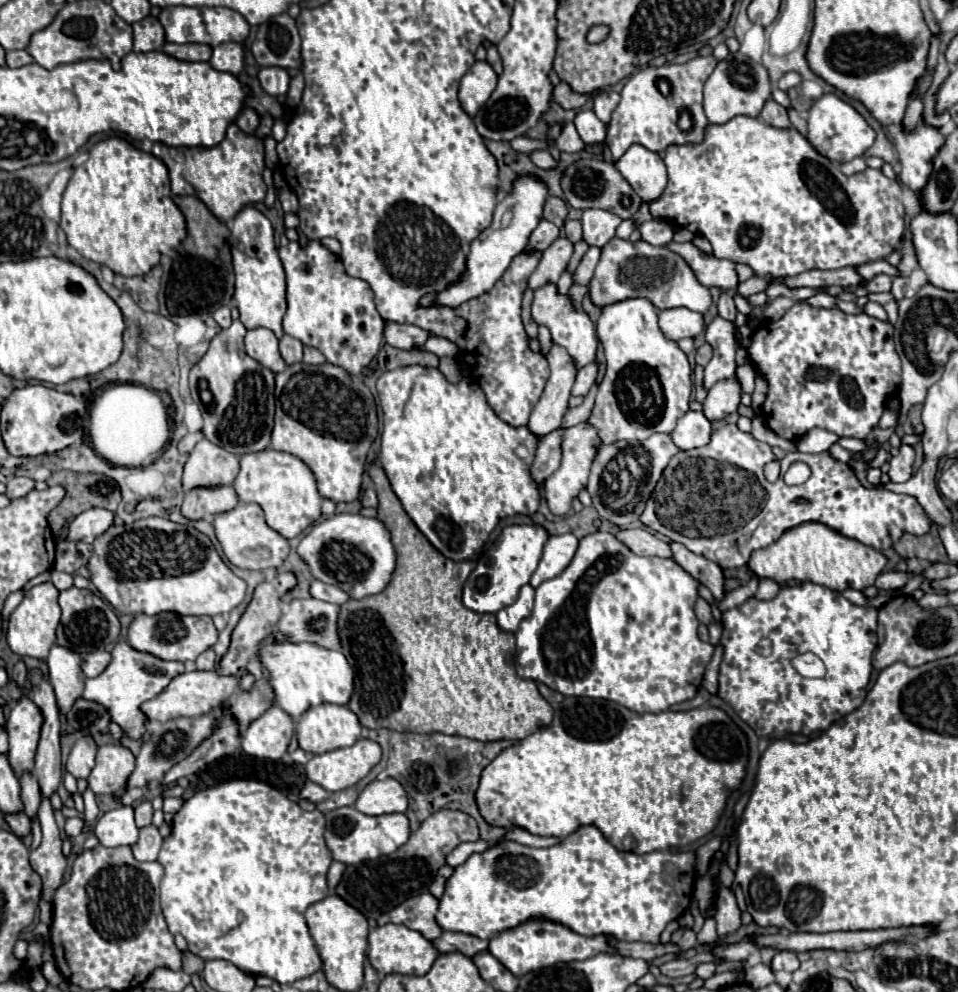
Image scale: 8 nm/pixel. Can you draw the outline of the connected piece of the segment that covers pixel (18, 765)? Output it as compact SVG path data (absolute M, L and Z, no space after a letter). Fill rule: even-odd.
M22 695L14 703L6 723L6 731L10 739L8 761L16 775L34 769L42 721L44 721L42 711L38 709L38 705L34 705L34 701L30 701L28 695Z

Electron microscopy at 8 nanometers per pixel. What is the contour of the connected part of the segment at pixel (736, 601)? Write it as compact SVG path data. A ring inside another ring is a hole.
M750 579L746 585L734 589L734 591L728 591L726 597L720 601L720 609L726 611L726 609L732 609L736 605L742 605L746 599L750 599L754 593L756 593L756 587L758 587L758 579Z

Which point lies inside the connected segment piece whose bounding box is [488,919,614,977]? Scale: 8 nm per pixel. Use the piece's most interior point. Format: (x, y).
(536, 944)

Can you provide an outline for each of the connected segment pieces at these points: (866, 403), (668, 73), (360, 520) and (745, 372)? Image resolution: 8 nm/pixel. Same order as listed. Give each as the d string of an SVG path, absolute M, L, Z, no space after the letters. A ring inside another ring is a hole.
M804 301L792 305L778 321L760 323L748 353L756 369L766 375L768 395L762 409L768 427L790 441L814 427L866 439L878 427L888 401L898 395L902 367L892 333L888 321L846 315L838 307L812 307Z
M708 55L708 57L696 57L686 65L670 63L664 67L648 67L632 75L620 93L620 103L614 109L612 119L608 123L608 131L606 131L606 145L612 153L612 161L618 161L618 157L622 157L622 153L626 153L626 149L636 143L654 153L662 153L670 145L700 143L708 127L708 119L702 109L702 87L716 65L718 65L718 59L714 55ZM660 77L668 79L672 85L668 97L664 97L656 87L656 81ZM682 111L688 111L692 117L694 125L690 131L682 131L678 127L678 119Z
M332 515L312 527L298 545L300 557L308 563L314 579L344 589L352 599L382 593L396 569L396 549L390 531L378 519L364 515Z
M742 365L742 367L738 367L738 371L736 371L736 375L738 375L738 381L740 381L740 385L742 385L742 391L744 393L754 393L754 367L752 365Z

